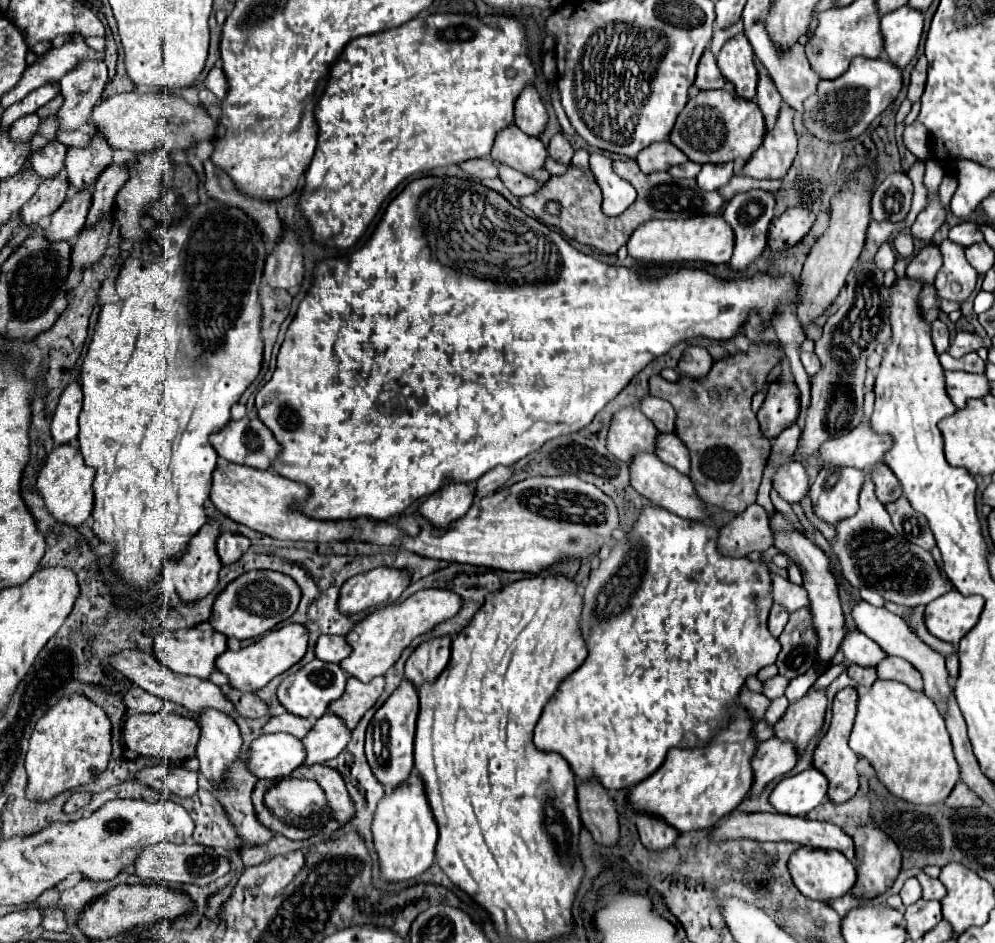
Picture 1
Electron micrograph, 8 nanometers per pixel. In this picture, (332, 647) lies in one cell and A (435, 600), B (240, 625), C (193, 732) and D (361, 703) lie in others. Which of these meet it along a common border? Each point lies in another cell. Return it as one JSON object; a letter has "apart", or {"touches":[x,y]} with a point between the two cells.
{"A":{"touches":[350,647]},"B":"apart","C":"apart","D":"apart"}

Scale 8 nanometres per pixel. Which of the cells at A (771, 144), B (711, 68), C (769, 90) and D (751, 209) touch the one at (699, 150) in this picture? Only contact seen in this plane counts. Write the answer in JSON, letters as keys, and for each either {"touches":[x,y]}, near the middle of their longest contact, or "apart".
{"A":{"touches":[759,147]},"B":{"touches":[711,89]},"C":{"touches":[761,114]},"D":"apart"}

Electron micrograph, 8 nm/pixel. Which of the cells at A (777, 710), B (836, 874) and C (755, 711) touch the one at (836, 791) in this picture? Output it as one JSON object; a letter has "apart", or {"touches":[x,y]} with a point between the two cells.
{"A":"apart","B":"apart","C":"apart"}

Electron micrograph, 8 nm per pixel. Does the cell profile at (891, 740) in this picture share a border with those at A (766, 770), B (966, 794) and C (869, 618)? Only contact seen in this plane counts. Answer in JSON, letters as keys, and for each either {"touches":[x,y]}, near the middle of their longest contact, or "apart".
{"A":"apart","B":{"touches":[951,791]},"C":{"touches":[934,702]}}

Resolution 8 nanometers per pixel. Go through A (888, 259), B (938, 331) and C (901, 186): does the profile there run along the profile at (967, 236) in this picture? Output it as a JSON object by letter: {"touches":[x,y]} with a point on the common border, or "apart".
{"A":"apart","B":"apart","C":"apart"}

